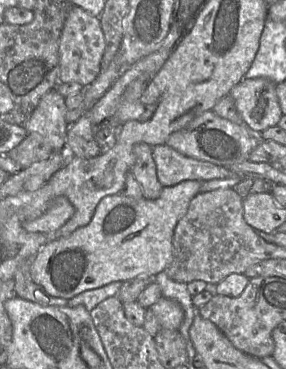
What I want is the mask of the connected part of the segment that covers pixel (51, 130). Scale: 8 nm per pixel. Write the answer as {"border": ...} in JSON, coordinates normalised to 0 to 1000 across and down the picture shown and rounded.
{"border":[[[199,241],[164,249],[136,274],[84,347],[98,360],[157,371],[189,409],[231,409],[231,371],[245,336],[231,328],[227,263]]]}

